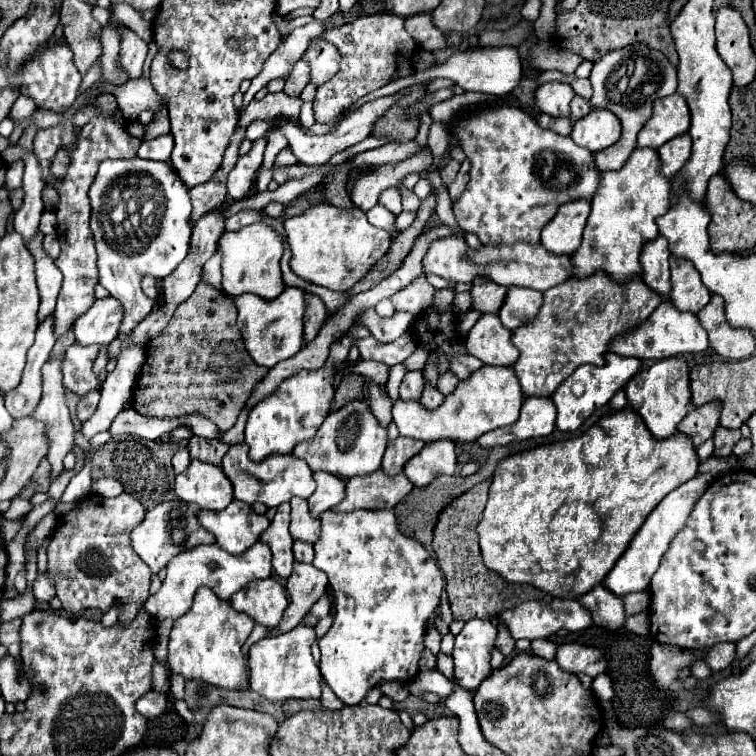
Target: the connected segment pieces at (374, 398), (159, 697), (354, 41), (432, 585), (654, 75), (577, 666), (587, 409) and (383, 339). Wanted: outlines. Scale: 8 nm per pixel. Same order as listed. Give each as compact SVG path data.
M369 382L369 388L371 388L371 404L373 404L371 410L373 410L373 416L381 418L381 426L387 428L391 424L391 406L393 406L393 402L391 402L391 398L385 392L379 390L377 384Z
M151 690L149 694L145 694L137 700L137 710L145 718L157 718L167 710L167 696L161 694L161 692Z
M387 12L359 16L351 24L323 30L319 40L331 42L333 46L337 46L341 64L339 64L339 72L329 82L317 88L317 94L313 100L317 122L329 124L345 110L347 104L361 100L363 96L389 84L391 80L413 74L411 59L417 50L417 43L407 34L401 16L387 14Z
M327 510L321 514L321 526L321 538L315 542L313 566L329 576L329 588L335 600L335 624L319 640L319 668L325 682L345 704L359 704L373 686L381 684L381 678L389 678L389 650L425 648L425 626L439 606L443 572L415 538L407 538L397 530L393 510L357 510L347 514Z
M631 44L631 46L613 50L613 52L605 54L603 58L599 58L593 64L593 72L591 72L589 80L593 84L593 98L589 100L591 108L611 110L613 114L617 114L617 118L621 120L621 126L623 126L621 140L615 142L611 148L593 152L593 160L601 172L619 170L625 164L625 160L629 158L629 154L635 150L637 132L651 118L653 102L657 98L663 98L663 96L669 96L675 92L677 70L669 64L669 60L661 52L657 52L645 44Z
M561 644L555 660L565 672L573 672L573 674L583 672L589 674L591 678L607 670L605 656L597 648L589 648L581 644Z
M609 352L605 360L607 360L605 366L591 366L591 364L579 366L551 396L557 406L557 428L559 430L563 432L577 430L595 412L595 408L601 408L603 404L607 404L613 398L613 394L619 388L623 388L629 382L629 378L633 378L633 374L639 372L639 366L641 366L641 360L621 358L613 352Z
M367 308L355 318L355 324L369 328L371 336L379 344L397 340L401 334L405 334L409 330L411 322L413 322L411 312L395 312L395 316L391 316L391 318L381 318L381 316L377 316L375 308Z

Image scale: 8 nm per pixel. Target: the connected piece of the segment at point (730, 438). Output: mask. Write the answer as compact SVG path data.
M719 426L715 430L715 436L713 436L713 442L715 442L715 452L713 456L715 458L727 458L731 456L731 450L733 450L733 444L741 438L741 432L739 430L729 430L729 428L723 428Z

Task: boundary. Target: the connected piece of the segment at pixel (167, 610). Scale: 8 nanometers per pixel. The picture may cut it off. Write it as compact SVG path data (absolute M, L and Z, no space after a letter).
M255 542L249 550L245 550L239 556L227 554L223 548L217 544L209 546L197 546L193 550L187 550L183 554L177 554L169 560L167 564L167 578L163 580L163 586L157 594L149 596L145 602L145 610L155 618L155 620L177 620L183 616L193 602L195 590L201 586L211 588L221 600L231 600L235 592L245 588L253 580L263 580L269 578L273 572L271 568L271 550L265 542Z

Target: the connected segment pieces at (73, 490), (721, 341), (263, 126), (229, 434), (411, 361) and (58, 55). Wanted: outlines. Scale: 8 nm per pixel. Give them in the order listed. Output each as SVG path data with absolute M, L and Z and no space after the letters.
M91 455L86 457L85 464L71 480L60 500L50 499L54 503L54 511L57 504L76 502L87 496L91 492L92 476L91 476Z
M713 294L709 304L697 314L701 326L709 334L711 348L731 360L743 360L755 352L755 338L747 328L733 328L725 318L723 298Z
M256 120L247 128L247 138L249 138L249 140L259 140L259 138L263 138L271 126L273 126L273 122L271 121L264 120L264 122L262 122Z
M243 408L238 416L236 424L228 431L221 432L218 440L233 445L244 441L244 429L248 419L248 411Z
M418 345L415 352L403 362L406 371L423 370L428 356L428 350L424 346Z
M55 44L45 48L41 54L29 58L25 62L25 68L9 82L11 86L19 88L19 94L31 98L37 108L45 108L51 112L65 112L77 98L77 90L81 86L81 74L77 72L73 60L71 60L71 50L67 44Z

